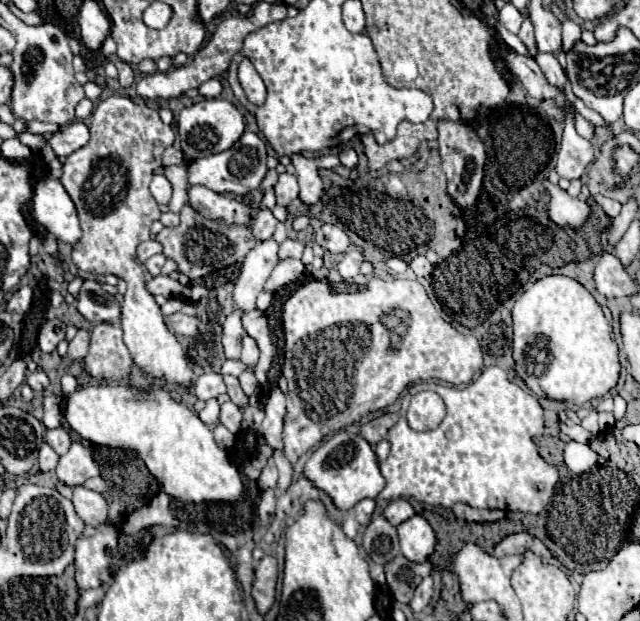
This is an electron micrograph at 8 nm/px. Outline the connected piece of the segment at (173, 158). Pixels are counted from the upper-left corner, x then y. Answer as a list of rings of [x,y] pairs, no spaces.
[[[168,147],[164,151],[162,159],[164,159],[164,167],[170,167],[170,165],[178,165],[184,159],[184,155],[182,155],[182,151],[178,147]]]

